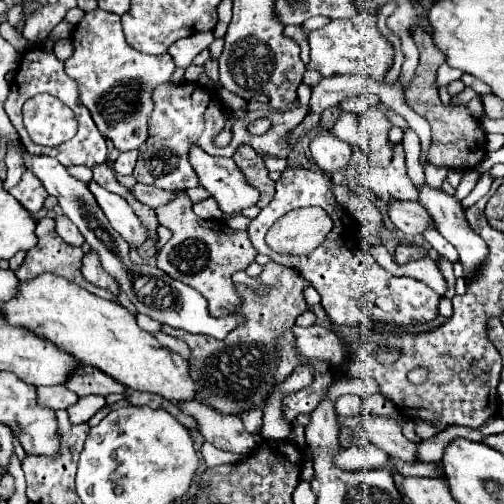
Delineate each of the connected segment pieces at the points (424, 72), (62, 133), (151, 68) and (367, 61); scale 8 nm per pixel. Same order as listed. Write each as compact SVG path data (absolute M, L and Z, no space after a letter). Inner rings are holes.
M414 24L410 28L410 34L416 34L416 46L420 52L420 64L416 68L416 74L410 82L410 86L404 90L406 94L406 104L418 112L420 116L424 116L430 126L432 126L432 146L430 146L430 154L428 160L436 166L446 166L446 168L474 168L478 162L482 162L486 150L486 138L484 132L480 128L480 122L474 120L466 106L442 106L442 102L438 100L438 88L436 88L436 70L444 64L444 56L436 50L434 42L428 38L428 32L424 30L424 26ZM426 36L428 40L418 40ZM410 98L410 100L408 100Z
M50 94L32 96L24 104L22 114L30 138L42 146L56 146L77 132L78 123L71 109Z
M100 8L84 14L84 18L74 26L70 42L72 42L74 52L68 60L64 60L66 74L76 80L78 98L90 110L92 120L98 126L100 134L106 136L108 140L112 140L112 144L120 152L142 146L144 140L148 138L148 116L152 114L152 92L156 90L156 86L172 80L172 74L176 70L174 58L168 52L150 56L150 54L142 54L142 52L130 48L122 34L120 16L116 16L114 12L104 12Z
M356 14L348 20L330 20L324 28L312 30L308 34L310 42L310 62L308 70L316 70L322 76L336 74L358 74L372 76L372 80L384 80L386 72L394 62L396 48L386 34L382 34L376 26L376 18L370 14Z

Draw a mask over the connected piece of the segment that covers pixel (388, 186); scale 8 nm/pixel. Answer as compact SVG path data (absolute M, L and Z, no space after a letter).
M394 144L390 162L378 172L378 180L374 186L374 194L378 198L400 198L400 200L418 200L418 190L406 174L404 166L404 148L402 144Z

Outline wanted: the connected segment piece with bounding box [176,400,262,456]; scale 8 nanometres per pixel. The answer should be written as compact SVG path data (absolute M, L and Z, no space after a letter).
M198 400L180 402L176 406L184 414L192 416L204 440L220 450L230 450L246 456L256 448L256 444L262 442L262 436L252 436L244 430L244 424L238 416L222 416L220 412L204 406Z

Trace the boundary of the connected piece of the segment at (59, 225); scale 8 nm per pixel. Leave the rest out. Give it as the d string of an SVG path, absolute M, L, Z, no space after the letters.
M56 216L56 232L70 246L82 246L84 244L84 236L80 236L80 230L76 228L76 224L72 224L66 216Z

